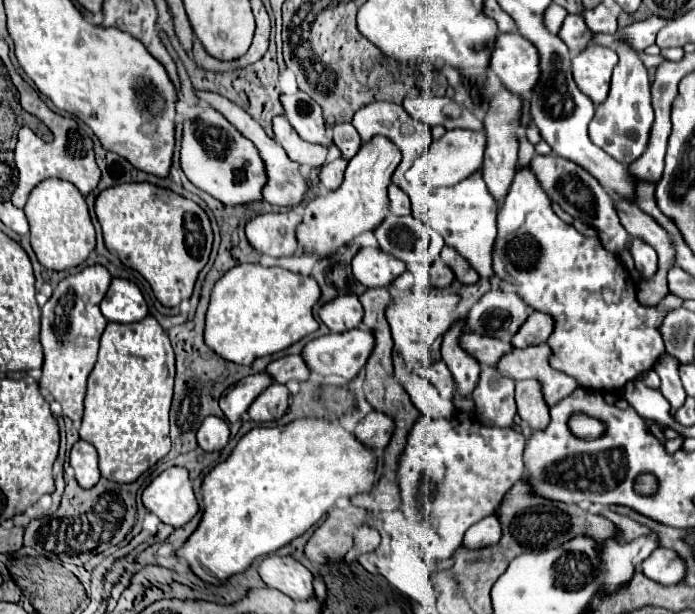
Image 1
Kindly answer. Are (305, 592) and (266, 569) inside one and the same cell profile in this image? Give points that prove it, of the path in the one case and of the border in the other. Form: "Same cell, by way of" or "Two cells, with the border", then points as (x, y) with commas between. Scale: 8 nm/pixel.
Same cell, by way of (287, 578)

